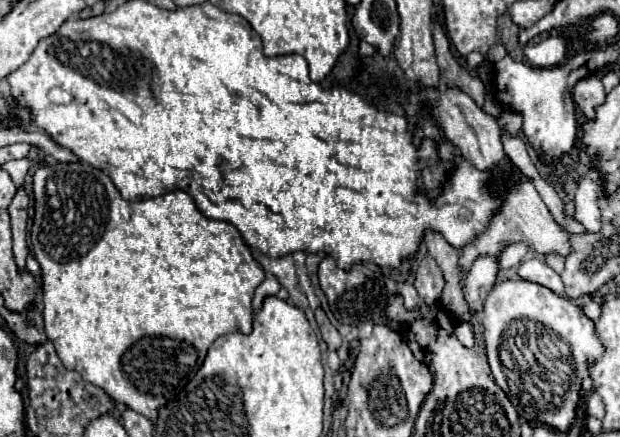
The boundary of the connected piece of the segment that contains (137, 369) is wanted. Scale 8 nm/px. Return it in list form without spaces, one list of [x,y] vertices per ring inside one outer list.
[[[52,163],[42,165],[32,175],[32,195],[34,195],[34,223],[30,231],[30,247],[40,263],[42,289],[44,289],[44,331],[54,343],[58,357],[66,369],[78,371],[82,379],[104,389],[116,403],[124,403],[132,411],[154,421],[158,417],[158,407],[166,405],[200,369],[208,347],[226,333],[250,333],[252,331],[252,295],[254,289],[264,281],[264,271],[252,259],[250,249],[242,241],[238,229],[226,221],[214,221],[204,217],[194,199],[186,191],[170,191],[146,201],[126,201],[120,197],[112,179],[100,169],[90,167],[88,163]]]

